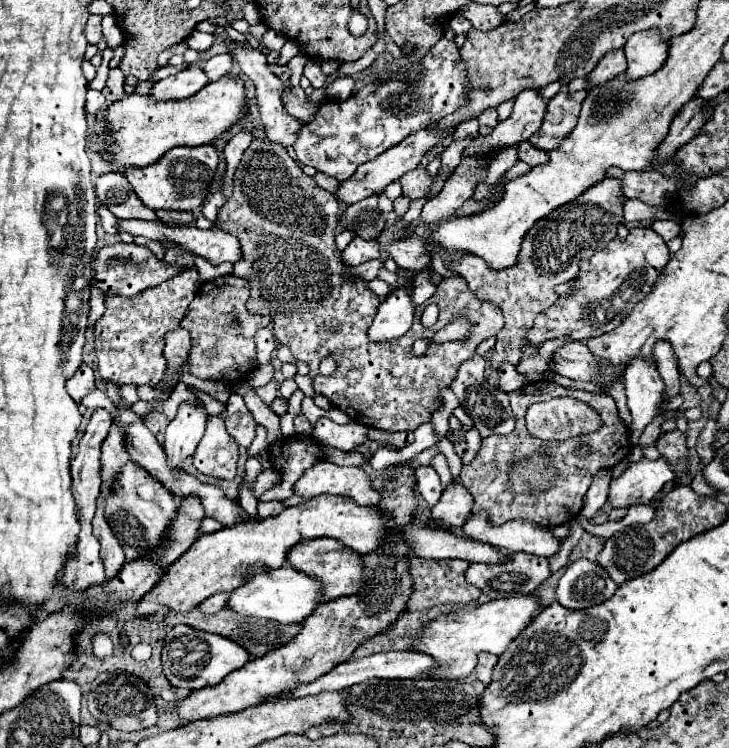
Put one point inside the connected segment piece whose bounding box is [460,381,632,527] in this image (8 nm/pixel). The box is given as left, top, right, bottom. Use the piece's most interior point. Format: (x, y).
(517, 476)

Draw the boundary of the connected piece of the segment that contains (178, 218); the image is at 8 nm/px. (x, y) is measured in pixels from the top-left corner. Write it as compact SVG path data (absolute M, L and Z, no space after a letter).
M156 211L156 217L166 225L188 225L194 217L188 211Z

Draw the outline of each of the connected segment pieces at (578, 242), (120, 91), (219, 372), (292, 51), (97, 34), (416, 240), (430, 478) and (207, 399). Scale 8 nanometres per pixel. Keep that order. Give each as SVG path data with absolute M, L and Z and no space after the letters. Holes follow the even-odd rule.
M604 179L600 185L588 189L584 197L576 197L572 205L562 205L562 209L550 213L548 219L538 221L530 229L528 237L524 237L516 265L502 271L492 271L476 255L464 255L450 263L452 269L466 279L470 291L476 297L482 301L492 301L504 313L506 325L496 335L496 347L490 357L490 365L494 369L500 369L504 361L518 365L524 357L538 353L538 349L528 349L524 345L524 337L528 333L526 329L532 327L536 313L544 313L548 305L556 303L558 295L554 293L554 287L574 279L580 261L584 257L592 257L596 249L604 249L616 237L616 227L622 221L624 201L626 197L622 193L620 179Z
M110 69L106 87L110 89L112 97L124 97L124 73L120 69Z
M236 275L216 277L200 285L196 297L192 299L180 327L190 331L192 351L188 359L188 371L200 379L226 381L232 389L236 381L242 381L256 367L256 345L254 335L258 329L272 321L272 315L250 315L246 311L246 301L250 295L250 285L246 279ZM238 321L240 327L234 329L232 323Z
M286 41L286 43L284 43L284 47L282 47L282 51L280 51L278 65L288 65L288 61L290 61L292 57L296 57L296 55L298 55L296 45L292 45L292 41Z
M90 15L88 23L86 23L86 39L88 43L98 43L102 39L102 27L100 27L102 17L100 15Z
M418 235L400 239L398 243L388 245L388 255L402 269L422 269L422 267L430 265L430 261L428 261L430 251Z
M428 465L428 467L418 467L416 469L416 485L420 495L424 497L424 501L434 507L442 495L442 487L440 487L440 477L438 473Z
M195 387L188 388L202 400L205 405L205 409L209 415L221 414L225 410L225 405L212 398L210 395L196 389Z

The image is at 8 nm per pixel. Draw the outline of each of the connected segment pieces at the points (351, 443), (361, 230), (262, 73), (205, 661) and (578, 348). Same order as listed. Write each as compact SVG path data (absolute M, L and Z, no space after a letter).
M322 417L314 427L312 427L312 437L320 443L320 445L328 445L340 451L354 451L358 447L362 447L368 437L368 427L362 423L346 423L346 425L336 425L334 421L330 421L328 417Z
M376 195L358 201L356 205L348 205L344 213L340 215L340 223L344 229L354 231L358 237L372 241L378 239L380 233L385 228L386 219L378 210L376 205Z
M230 41L228 43L228 51L238 57L238 63L240 63L240 69L242 73L246 73L254 85L256 85L256 101L258 101L258 109L260 109L260 117L262 117L262 123L264 123L264 129L266 129L266 135L270 141L274 143L282 143L284 147L290 147L292 141L296 141L296 133L300 131L300 121L294 119L282 105L282 99L280 99L280 93L282 89L286 87L286 83L282 83L268 67L266 63L266 55L260 51L260 49L254 49L254 47L244 47L236 41Z
M178 625L164 637L164 649L162 649L162 667L164 675L170 681L172 687L178 689L202 689L208 685L218 685L228 673L242 669L250 661L250 655L244 647L236 645L228 637L210 635L196 631L186 625Z
M572 341L554 351L550 369L568 379L592 381L602 365L604 363L596 363L596 357L588 353L588 347L584 343Z

